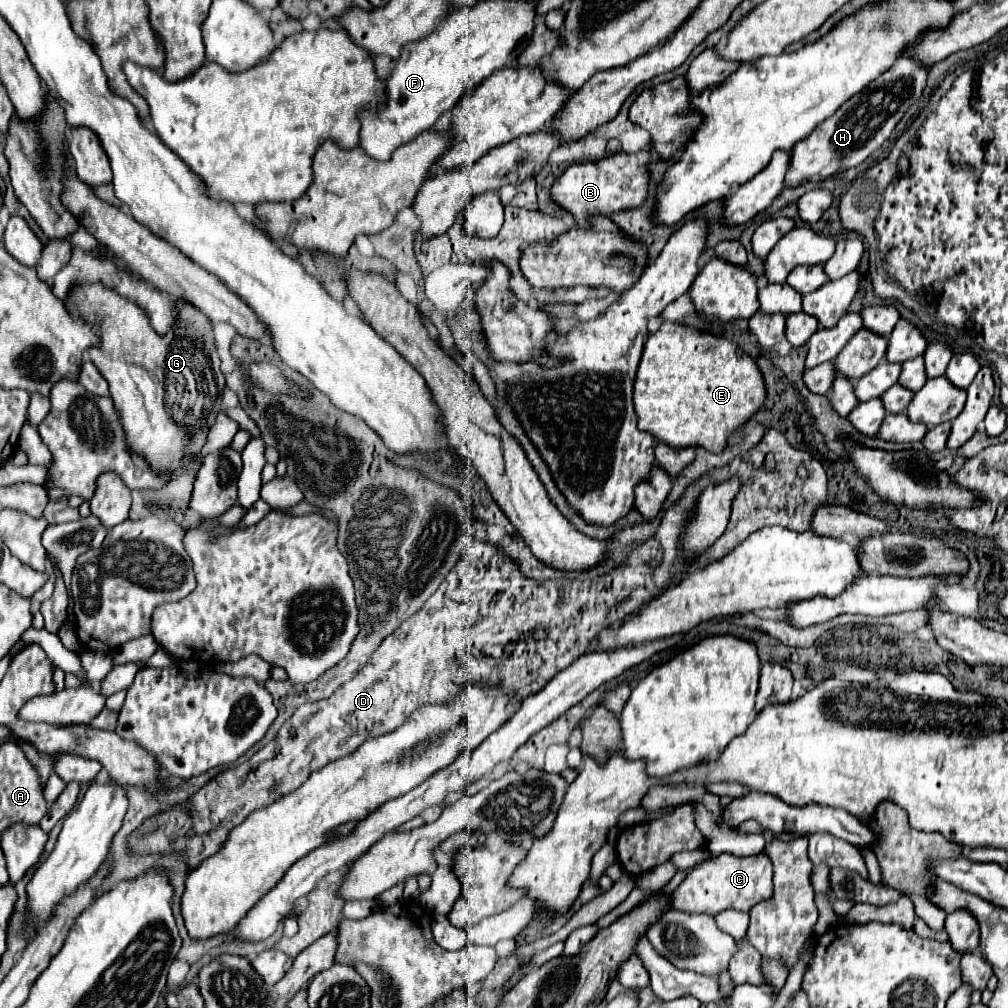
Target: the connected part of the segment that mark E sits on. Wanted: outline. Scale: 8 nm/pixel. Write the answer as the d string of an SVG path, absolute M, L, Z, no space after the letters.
M664 321L660 329L648 337L634 381L634 409L638 415L638 429L652 433L656 439L672 447L700 445L710 453L722 453L728 447L728 437L742 427L764 401L766 385L756 361L726 337L672 321Z

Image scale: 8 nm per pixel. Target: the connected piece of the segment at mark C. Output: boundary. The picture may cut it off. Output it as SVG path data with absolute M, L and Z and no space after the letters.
M732 853L714 855L710 861L698 865L672 893L670 901L674 909L686 913L706 913L716 915L722 909L750 911L750 907L772 893L772 863L766 853L736 857Z

